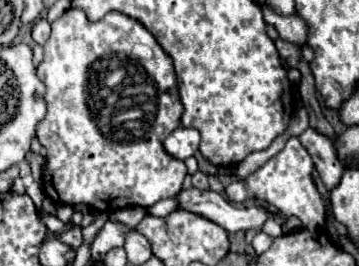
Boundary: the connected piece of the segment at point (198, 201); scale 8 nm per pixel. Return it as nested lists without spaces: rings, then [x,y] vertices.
[[[188,189],[188,191],[180,191],[178,193],[178,201],[180,201],[180,209],[198,213],[214,223],[218,223],[220,227],[224,227],[228,233],[236,233],[236,231],[250,231],[250,229],[262,229],[264,223],[274,217],[274,221],[278,225],[286,223],[286,215],[276,211],[272,213],[268,207],[264,205],[250,205],[250,207],[234,207],[230,201],[226,201],[222,195],[214,193],[214,191],[200,191],[200,189]]]

